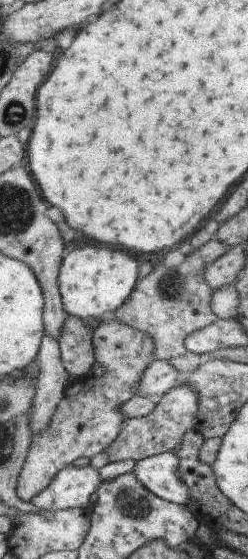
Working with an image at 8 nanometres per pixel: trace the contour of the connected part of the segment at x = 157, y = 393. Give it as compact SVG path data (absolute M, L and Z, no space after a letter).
M154 360L137 385L137 393L145 398L160 399L180 383L180 371L164 360Z

